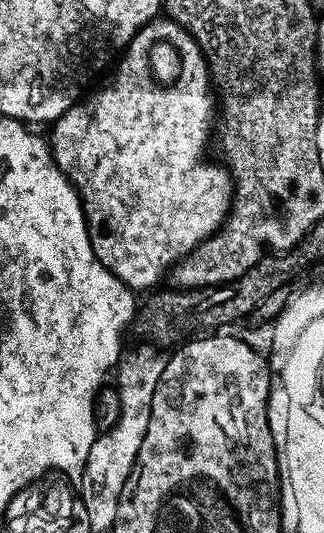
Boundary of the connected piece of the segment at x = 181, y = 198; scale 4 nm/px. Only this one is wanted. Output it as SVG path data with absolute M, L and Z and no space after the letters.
M156 17L131 38L130 45L122 52L122 59L123 68L116 73L115 80L108 87L101 88L88 103L80 101L73 104L60 119L55 120L50 128L52 131L51 135L49 134L49 146L56 165L61 169L61 173L65 173L67 180L74 185L79 200L83 202L83 215L87 219L89 241L93 245L93 253L97 261L101 261L101 265L105 265L109 273L116 275L132 291L147 293L156 286L154 283L162 275L164 278L180 259L186 259L200 243L204 243L210 235L214 235L223 226L223 221L231 210L233 180L226 166L219 164L218 167L217 164L207 160L207 142L210 139L212 142L213 139L211 118L216 118L217 115L217 99L213 94L209 64L203 60L201 49L193 41L191 34L169 18Z

